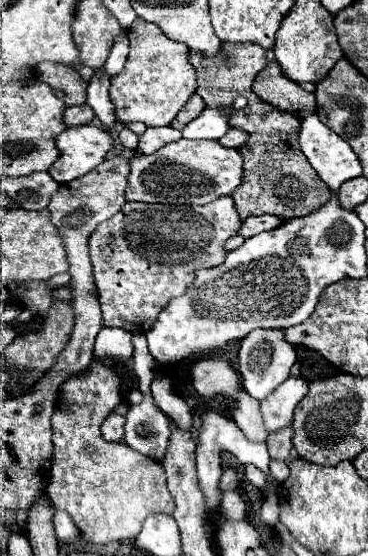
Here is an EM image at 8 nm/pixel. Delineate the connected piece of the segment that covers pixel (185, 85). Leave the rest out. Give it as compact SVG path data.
M137 18L127 32L131 50L125 62L125 70L111 78L109 98L117 110L117 120L123 124L143 122L145 126L169 126L177 116L177 110L195 94L197 78L189 62L189 46L173 42L161 34L159 26Z

